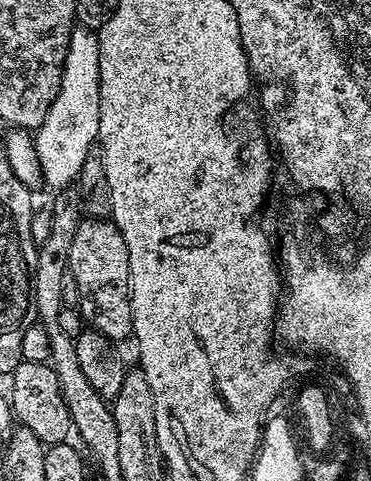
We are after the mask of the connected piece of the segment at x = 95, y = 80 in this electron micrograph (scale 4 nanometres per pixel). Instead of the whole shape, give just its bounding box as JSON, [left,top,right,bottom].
[34,26,99,190]

